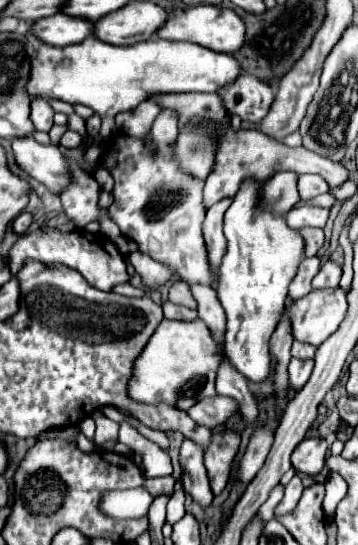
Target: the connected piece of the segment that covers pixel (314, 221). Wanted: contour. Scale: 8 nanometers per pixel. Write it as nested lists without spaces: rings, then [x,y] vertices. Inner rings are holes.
[[[302,206],[302,208],[294,208],[286,214],[286,222],[290,228],[298,230],[298,228],[322,228],[328,220],[328,208],[318,208],[318,206]]]

